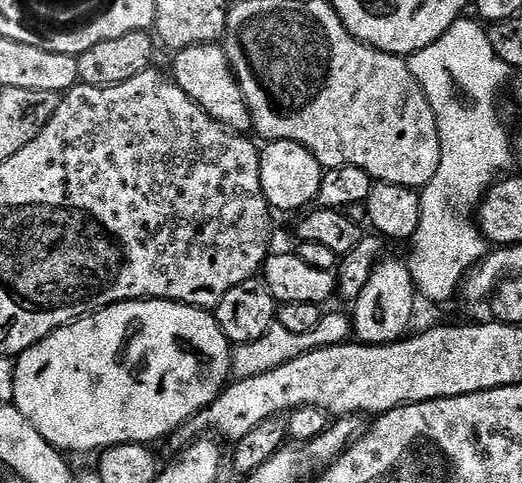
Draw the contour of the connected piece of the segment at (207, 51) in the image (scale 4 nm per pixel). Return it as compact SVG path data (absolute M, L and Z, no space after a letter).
M205 43L177 52L174 58L172 78L196 105L200 105L208 114L229 131L246 133L251 130L250 110L244 101L244 93L238 84L238 76L230 67L225 46L218 43Z

